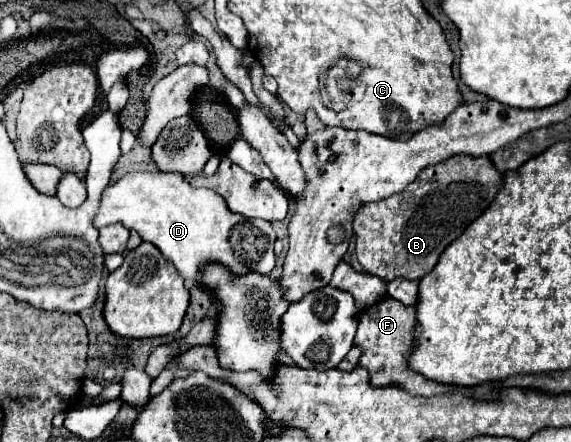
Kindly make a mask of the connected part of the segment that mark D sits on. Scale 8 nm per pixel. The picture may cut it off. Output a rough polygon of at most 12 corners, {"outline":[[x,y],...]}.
{"outline":[[129,171],[93,225],[117,221],[201,289],[211,261],[275,267],[271,223],[181,173]]}

